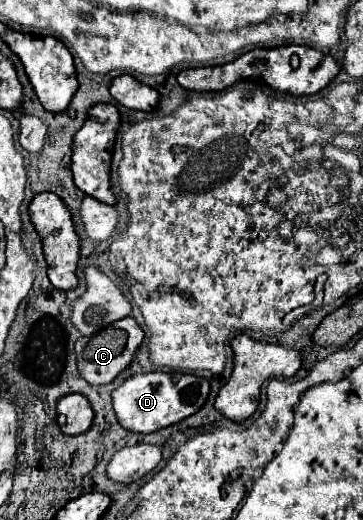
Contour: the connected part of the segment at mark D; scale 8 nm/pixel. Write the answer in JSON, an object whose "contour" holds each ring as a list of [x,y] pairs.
{"contour":[[[142,373],[124,379],[112,391],[112,407],[116,411],[118,423],[126,431],[134,433],[154,433],[162,427],[178,423],[190,415],[194,415],[210,393],[210,383],[204,377],[186,375],[186,373]]]}

